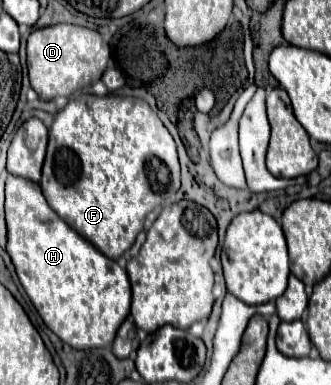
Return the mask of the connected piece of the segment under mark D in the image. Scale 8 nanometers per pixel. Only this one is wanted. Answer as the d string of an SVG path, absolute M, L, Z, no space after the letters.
M52 25L36 29L28 37L28 77L32 89L44 101L60 95L72 95L78 89L90 87L106 71L110 47L98 31L78 25Z

